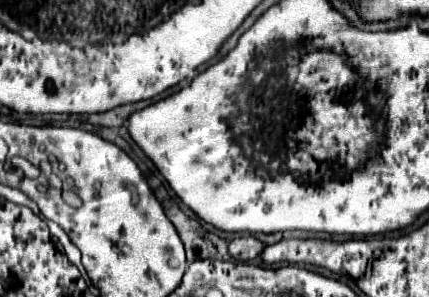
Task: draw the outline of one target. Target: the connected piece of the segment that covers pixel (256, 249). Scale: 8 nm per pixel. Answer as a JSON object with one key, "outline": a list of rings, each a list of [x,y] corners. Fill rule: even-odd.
{"outline":[[[248,235],[248,237],[236,237],[234,241],[230,241],[228,251],[238,261],[254,261],[254,259],[260,257],[260,253],[262,253],[264,247],[266,245],[260,239]]]}

